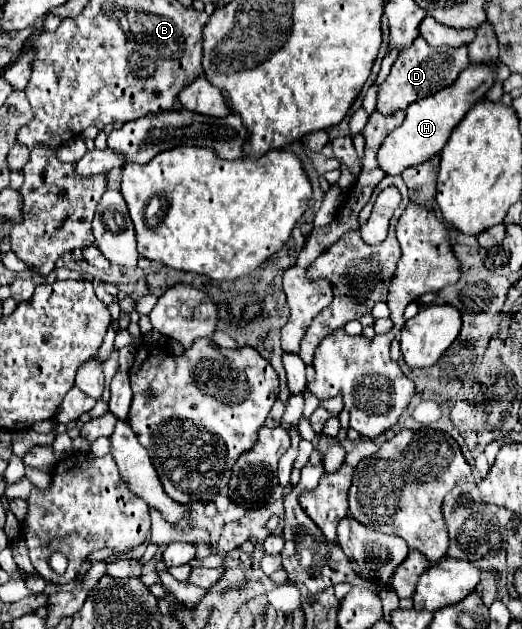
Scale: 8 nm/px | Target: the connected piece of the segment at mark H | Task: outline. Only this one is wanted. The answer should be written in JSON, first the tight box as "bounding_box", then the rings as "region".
{"bounding_box":[377,64,497,176],"region":[[[469,64],[461,76],[457,78],[455,84],[449,88],[443,88],[441,92],[417,100],[407,106],[405,110],[405,120],[383,140],[379,152],[377,152],[377,164],[387,176],[399,176],[405,168],[423,164],[437,156],[443,146],[449,140],[451,130],[463,120],[463,116],[479,102],[485,98],[487,90],[493,86],[497,76],[497,70],[485,66],[485,64]]]}

